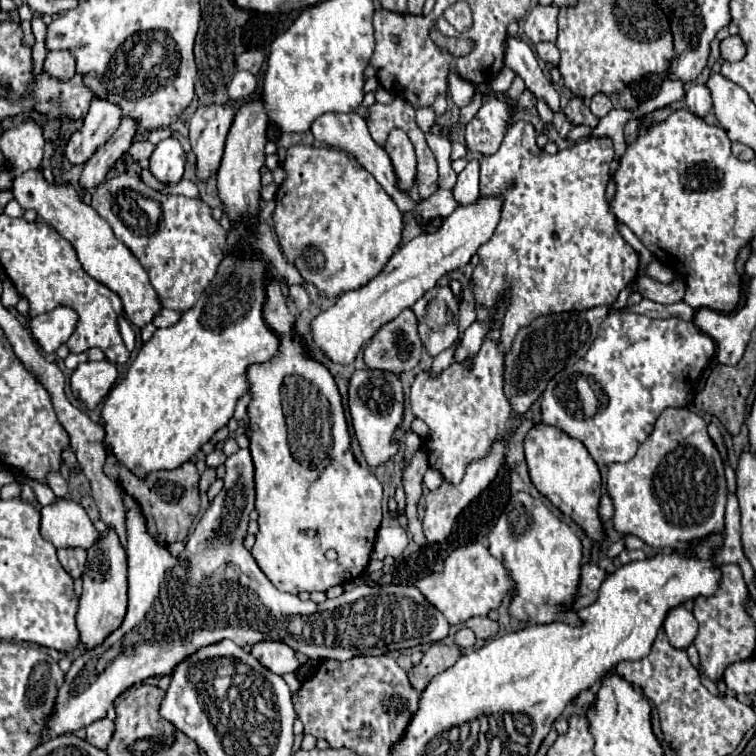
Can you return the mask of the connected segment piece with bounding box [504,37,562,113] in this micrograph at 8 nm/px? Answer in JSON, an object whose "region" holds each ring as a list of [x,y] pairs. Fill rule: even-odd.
{"region":[[[508,39],[508,45],[506,45],[506,55],[504,55],[504,63],[514,69],[524,81],[526,81],[526,87],[536,95],[536,99],[542,99],[548,103],[548,107],[554,111],[554,113],[560,113],[560,97],[558,97],[558,91],[554,89],[552,81],[544,77],[540,65],[538,65],[538,59],[536,55],[532,53],[532,49],[520,41],[520,39]]]}

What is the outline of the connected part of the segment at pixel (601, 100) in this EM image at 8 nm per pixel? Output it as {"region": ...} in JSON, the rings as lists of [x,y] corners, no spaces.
{"region":[[[598,93],[598,95],[594,95],[592,97],[592,103],[590,103],[590,111],[600,119],[600,117],[604,117],[608,111],[612,109],[612,103],[610,103],[610,99],[606,97],[606,95],[602,95],[602,93]]]}

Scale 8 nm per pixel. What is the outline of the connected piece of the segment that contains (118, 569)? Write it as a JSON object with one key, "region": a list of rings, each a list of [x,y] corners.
{"region":[[[108,529],[108,533],[88,549],[88,561],[82,581],[84,581],[84,591],[78,605],[76,625],[80,631],[80,645],[84,649],[94,649],[94,645],[102,645],[102,641],[110,633],[114,633],[118,625],[122,625],[122,617],[126,617],[126,605],[128,605],[126,553],[112,529]]]}

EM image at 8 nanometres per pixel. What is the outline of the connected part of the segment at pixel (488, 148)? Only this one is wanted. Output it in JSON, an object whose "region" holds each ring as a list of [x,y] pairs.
{"region":[[[486,99],[474,119],[466,125],[466,145],[482,155],[494,155],[508,129],[508,105],[500,99]]]}

